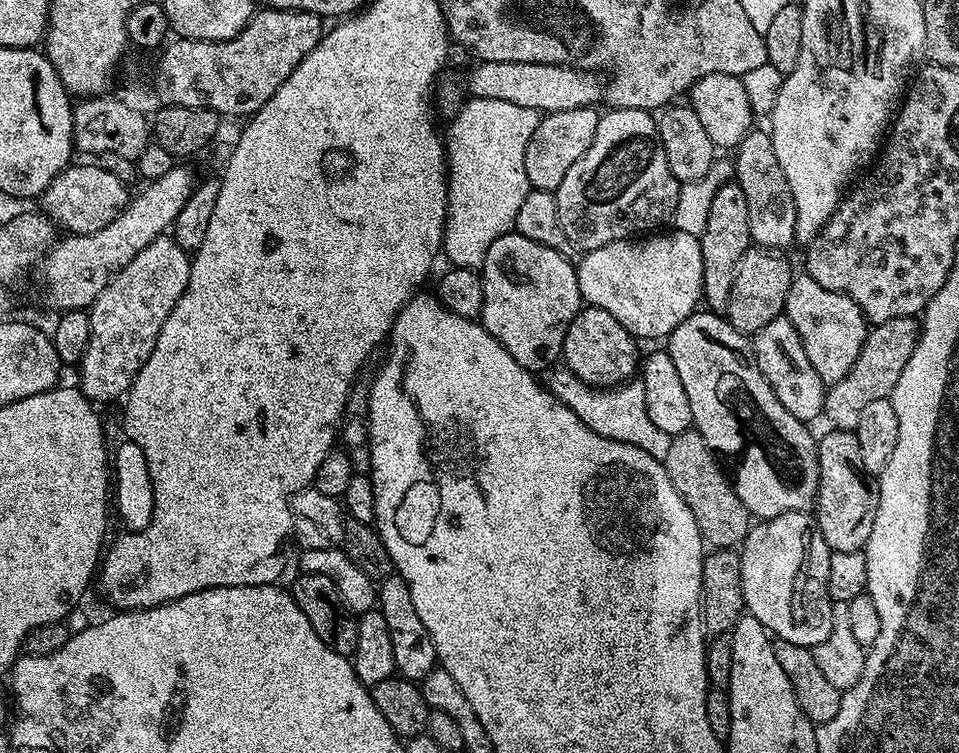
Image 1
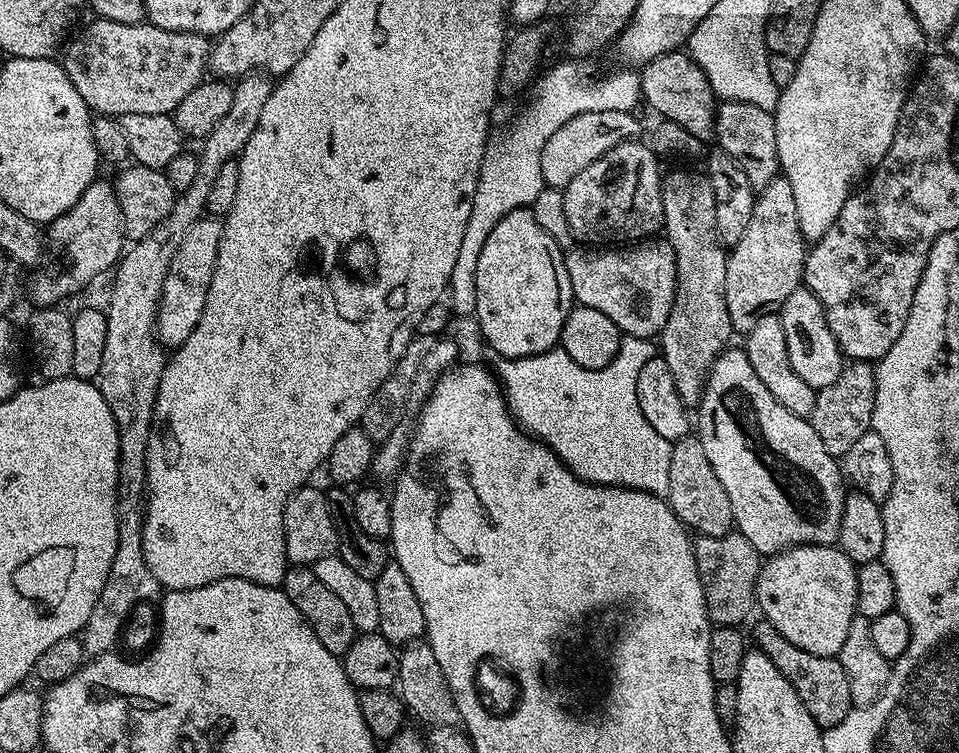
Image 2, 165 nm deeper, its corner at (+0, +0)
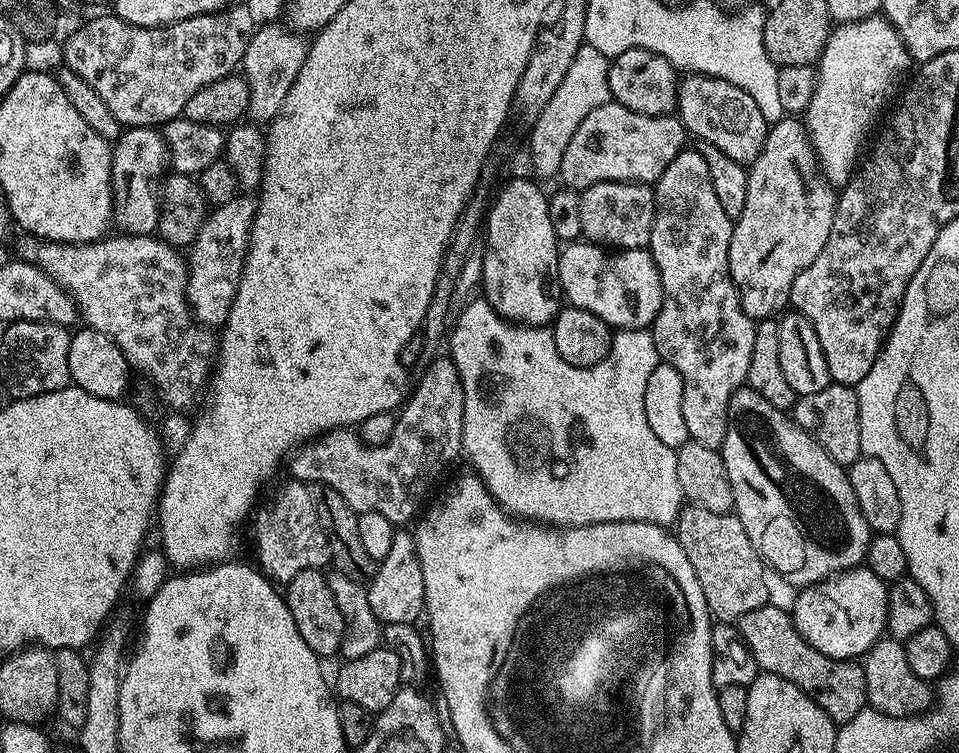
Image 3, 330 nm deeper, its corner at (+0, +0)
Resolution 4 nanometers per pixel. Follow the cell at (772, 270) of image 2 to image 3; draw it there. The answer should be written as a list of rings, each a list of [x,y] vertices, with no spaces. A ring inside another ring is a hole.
[[[785,118],[783,120],[779,120],[777,124],[769,127],[768,133],[766,134],[766,142],[762,146],[762,154],[758,154],[758,158],[748,168],[746,206],[742,206],[742,214],[735,217],[732,226],[730,250],[728,251],[728,265],[730,266],[732,281],[740,295],[742,310],[754,321],[759,322],[761,320],[775,317],[777,314],[783,313],[785,309],[789,307],[790,290],[794,286],[794,278],[798,278],[798,274],[802,274],[802,270],[806,270],[806,266],[810,266],[810,262],[814,262],[814,258],[818,258],[818,254],[822,254],[822,246],[826,246],[826,238],[830,238],[830,226],[834,222],[838,196],[837,193],[830,187],[828,181],[824,179],[823,175],[818,174],[817,168],[818,159],[816,157],[816,153],[812,151],[812,143],[809,140],[808,133],[803,123],[796,118]]]

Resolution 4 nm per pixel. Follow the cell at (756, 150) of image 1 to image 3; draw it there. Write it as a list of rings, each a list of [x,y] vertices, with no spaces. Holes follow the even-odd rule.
[[[685,75],[676,89],[676,112],[689,137],[718,146],[718,150],[722,150],[722,154],[730,154],[734,162],[750,166],[758,154],[762,154],[770,125],[766,118],[762,118],[762,110],[758,110],[754,98],[750,98],[746,90],[730,86],[730,82],[722,82],[722,78]]]

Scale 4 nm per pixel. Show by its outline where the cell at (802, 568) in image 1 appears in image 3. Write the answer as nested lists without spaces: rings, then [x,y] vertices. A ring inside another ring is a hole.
[[[867,566],[839,572],[821,584],[799,589],[790,607],[796,628],[814,646],[830,658],[856,660],[863,657],[885,635],[888,626],[889,585]]]

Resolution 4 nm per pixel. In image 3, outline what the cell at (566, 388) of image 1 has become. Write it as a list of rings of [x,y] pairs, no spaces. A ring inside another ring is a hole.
[[[469,299],[460,317],[455,317],[450,328],[452,352],[450,358],[460,375],[464,391],[464,443],[463,455],[468,455],[472,463],[471,471],[480,477],[480,481],[488,487],[488,493],[498,501],[501,508],[513,517],[524,522],[539,522],[545,526],[577,528],[587,524],[617,524],[618,522],[650,522],[651,524],[675,525],[680,509],[685,503],[682,490],[678,486],[678,462],[676,449],[665,446],[650,430],[650,422],[646,422],[646,406],[644,391],[650,374],[654,374],[656,365],[661,363],[658,350],[654,346],[654,338],[648,328],[621,328],[613,335],[612,349],[598,362],[589,368],[575,368],[558,354],[558,346],[554,346],[554,334],[551,327],[533,326],[524,323],[513,323],[500,316],[488,304],[487,300]]]

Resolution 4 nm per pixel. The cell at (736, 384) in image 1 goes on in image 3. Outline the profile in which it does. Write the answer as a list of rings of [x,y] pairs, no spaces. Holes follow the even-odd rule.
[[[750,387],[739,388],[732,395],[730,406],[728,407],[728,418],[728,429],[726,430],[724,445],[718,451],[720,457],[724,459],[726,478],[730,478],[730,486],[734,494],[734,512],[739,516],[742,526],[745,527],[747,537],[750,538],[754,550],[757,551],[765,565],[772,572],[773,570],[781,572],[784,575],[785,582],[796,584],[795,586],[821,584],[831,576],[838,575],[839,572],[848,572],[851,568],[861,567],[865,563],[868,554],[868,543],[871,542],[874,533],[869,528],[866,518],[862,518],[862,510],[858,506],[858,498],[854,498],[854,486],[850,486],[850,478],[845,465],[834,462],[834,458],[830,458],[830,454],[826,454],[826,450],[822,450],[820,443],[806,430],[802,430],[789,413],[770,406],[770,402],[766,402],[766,398],[762,398],[762,394],[758,394]]]

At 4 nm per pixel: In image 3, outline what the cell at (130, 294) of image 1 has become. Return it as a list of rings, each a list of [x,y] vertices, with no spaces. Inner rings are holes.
[[[238,194],[230,202],[215,205],[204,217],[198,238],[186,256],[188,266],[188,306],[205,328],[223,329],[236,297],[244,259],[248,253],[248,235],[254,222],[257,197]]]

